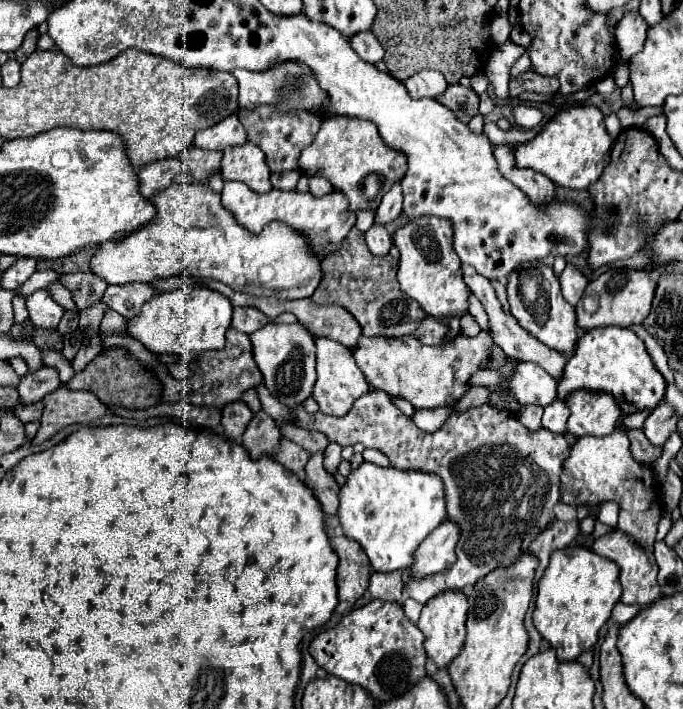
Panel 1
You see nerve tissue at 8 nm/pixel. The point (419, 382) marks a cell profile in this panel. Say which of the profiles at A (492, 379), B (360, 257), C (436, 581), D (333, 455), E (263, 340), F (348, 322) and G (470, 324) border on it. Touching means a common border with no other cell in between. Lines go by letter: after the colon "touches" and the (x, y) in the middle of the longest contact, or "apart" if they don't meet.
A: touches (475, 372)
B: touches (386, 336)
C: touches (382, 390)
D: apart
E: apart
F: touches (356, 342)
G: touches (470, 336)

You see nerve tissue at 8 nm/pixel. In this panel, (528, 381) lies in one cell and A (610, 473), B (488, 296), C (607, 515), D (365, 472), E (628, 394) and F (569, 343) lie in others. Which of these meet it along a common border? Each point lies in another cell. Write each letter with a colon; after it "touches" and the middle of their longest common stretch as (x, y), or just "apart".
A: apart
B: touches (541, 367)
C: apart
D: apart
E: touches (556, 389)
F: apart

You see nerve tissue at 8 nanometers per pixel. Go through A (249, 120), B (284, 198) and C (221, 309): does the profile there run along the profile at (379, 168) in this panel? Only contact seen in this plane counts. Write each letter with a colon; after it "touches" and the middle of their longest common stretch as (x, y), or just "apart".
A: touches (308, 145)
B: touches (345, 199)
C: apart

